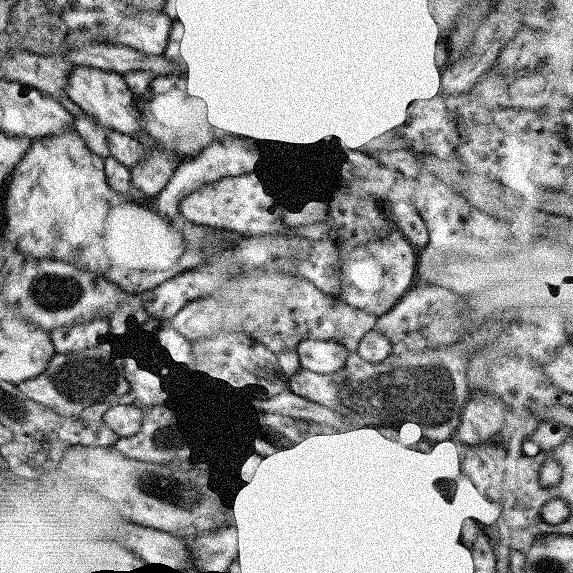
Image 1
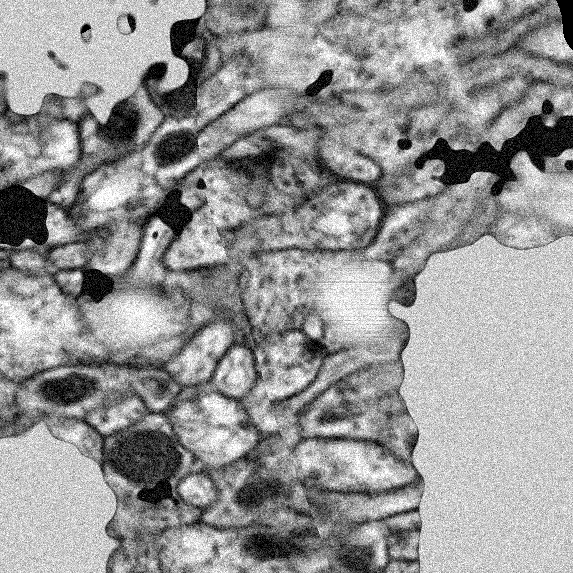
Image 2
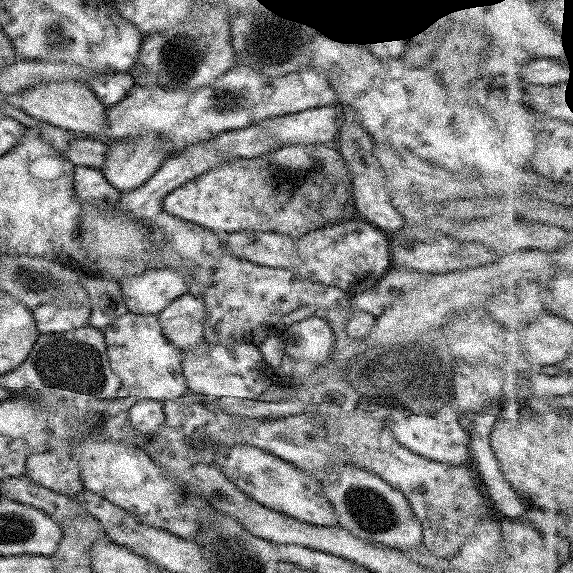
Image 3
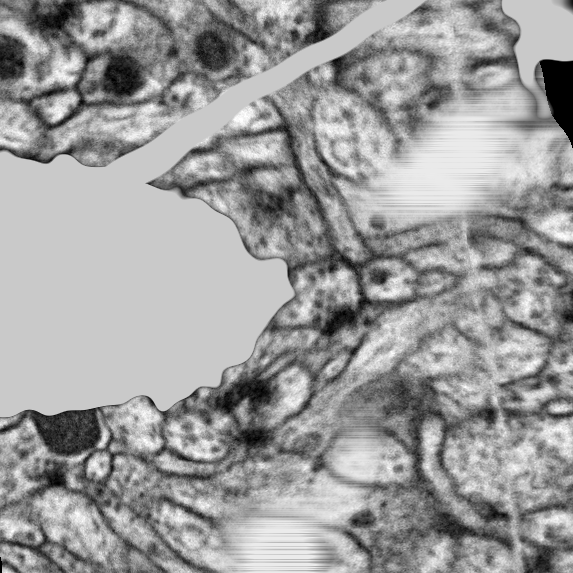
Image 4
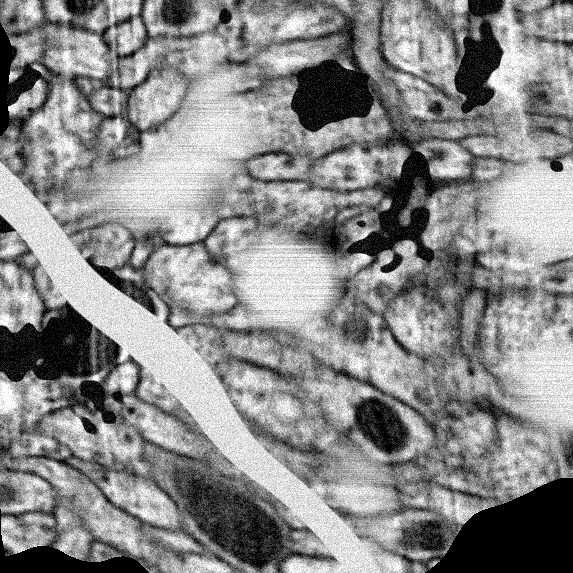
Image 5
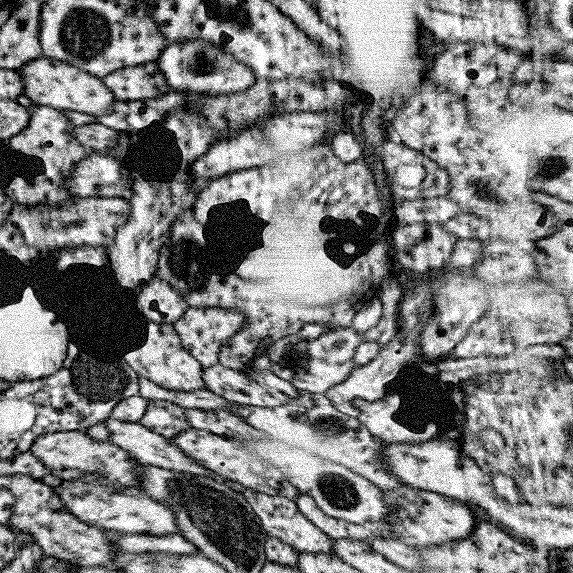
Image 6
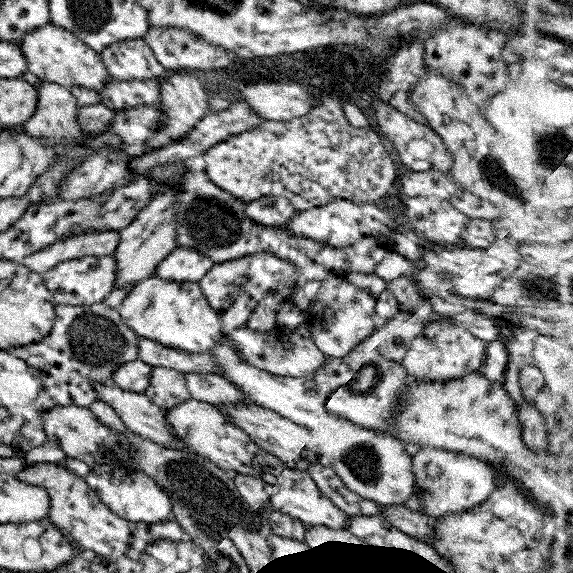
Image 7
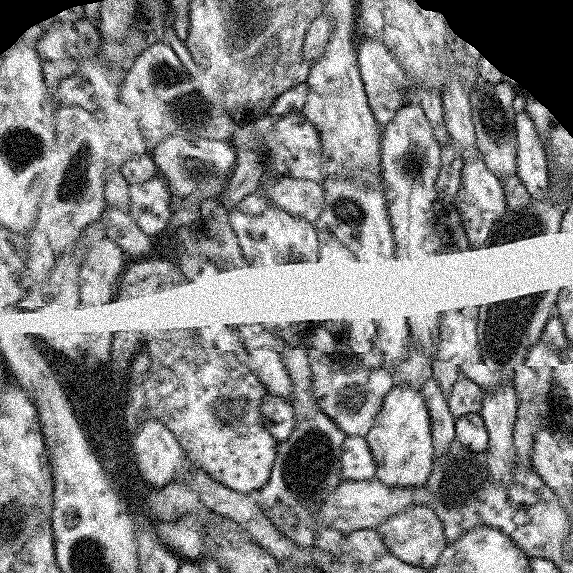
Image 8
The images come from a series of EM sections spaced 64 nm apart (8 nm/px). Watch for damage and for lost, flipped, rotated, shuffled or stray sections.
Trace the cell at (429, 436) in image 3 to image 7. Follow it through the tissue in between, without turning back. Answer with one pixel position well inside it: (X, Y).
(439, 352)

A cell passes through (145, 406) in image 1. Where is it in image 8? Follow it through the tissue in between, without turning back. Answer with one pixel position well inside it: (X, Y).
(400, 434)

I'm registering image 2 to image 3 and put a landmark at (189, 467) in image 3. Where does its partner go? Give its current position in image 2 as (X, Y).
(254, 520)

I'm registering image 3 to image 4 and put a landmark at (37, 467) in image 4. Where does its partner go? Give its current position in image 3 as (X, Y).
(77, 415)

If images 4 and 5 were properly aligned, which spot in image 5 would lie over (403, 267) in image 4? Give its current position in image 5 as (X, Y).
(461, 150)

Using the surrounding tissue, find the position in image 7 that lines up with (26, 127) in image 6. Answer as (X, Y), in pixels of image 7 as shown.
(38, 113)

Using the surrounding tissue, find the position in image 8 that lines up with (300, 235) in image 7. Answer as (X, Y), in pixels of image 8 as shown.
(286, 376)

